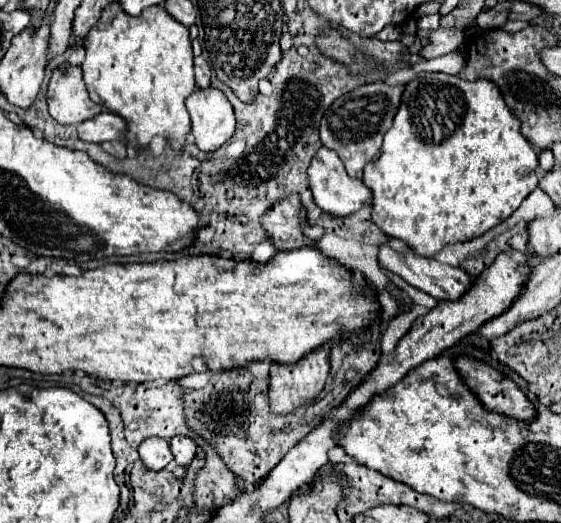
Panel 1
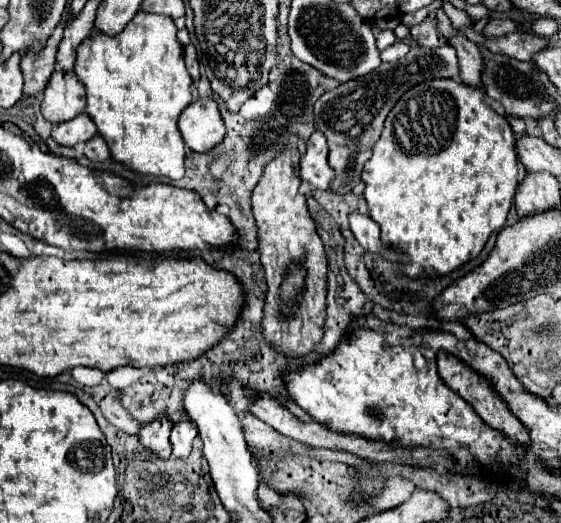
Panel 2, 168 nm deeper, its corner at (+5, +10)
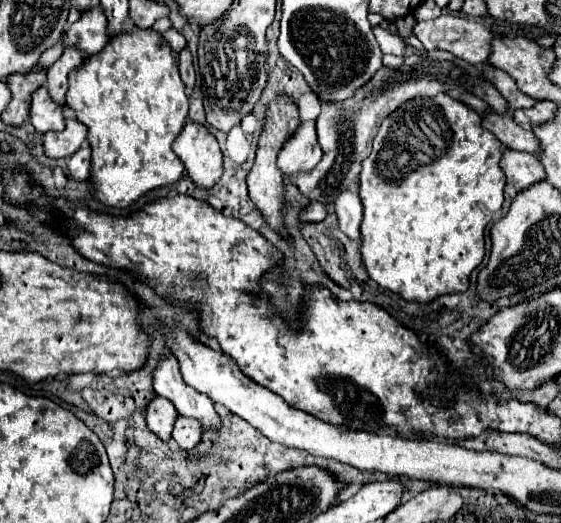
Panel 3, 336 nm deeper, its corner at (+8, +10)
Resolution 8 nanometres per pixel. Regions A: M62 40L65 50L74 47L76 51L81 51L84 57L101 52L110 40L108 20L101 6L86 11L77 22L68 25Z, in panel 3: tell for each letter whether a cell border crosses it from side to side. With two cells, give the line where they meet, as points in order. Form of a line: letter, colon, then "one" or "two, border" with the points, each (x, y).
A: one

